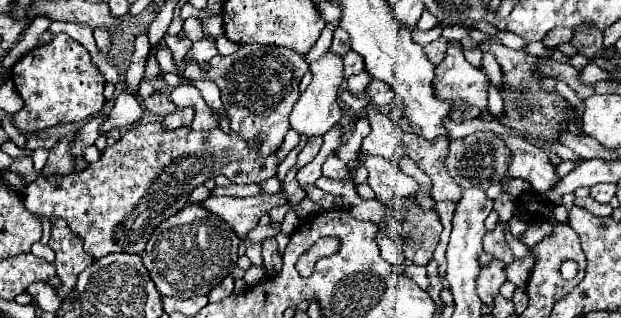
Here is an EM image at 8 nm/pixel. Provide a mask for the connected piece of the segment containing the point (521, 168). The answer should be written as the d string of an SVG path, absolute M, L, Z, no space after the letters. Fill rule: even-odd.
M502 135L502 139L512 149L512 163L508 171L510 177L526 179L536 193L548 193L554 189L554 185L558 185L560 175L544 149L528 143L522 137Z

